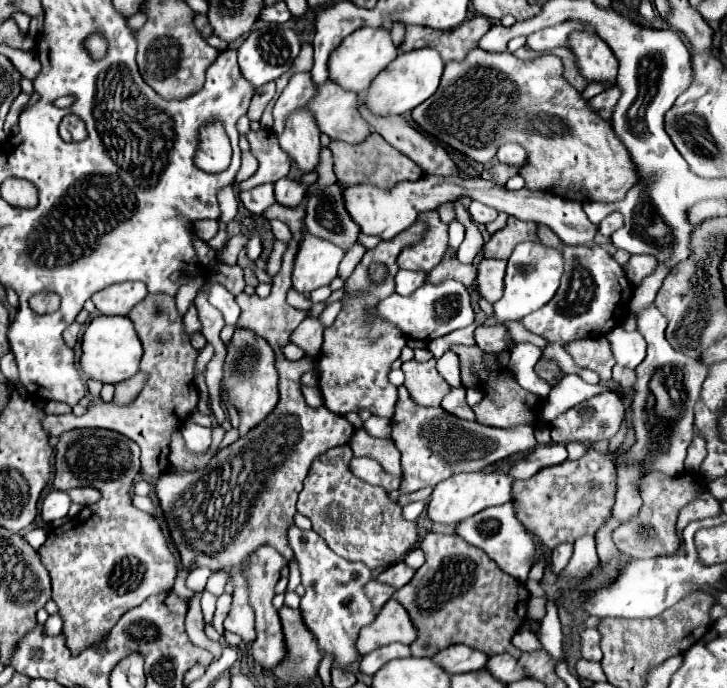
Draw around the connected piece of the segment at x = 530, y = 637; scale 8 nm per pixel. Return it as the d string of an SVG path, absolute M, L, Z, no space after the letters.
M519 630L515 636L513 636L513 644L521 650L521 652L531 652L531 650L537 650L541 644L537 640L537 636L529 630Z

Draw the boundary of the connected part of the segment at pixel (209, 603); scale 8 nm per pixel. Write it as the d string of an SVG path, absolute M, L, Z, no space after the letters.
M203 590L201 596L201 606L203 606L203 616L207 624L213 624L213 614L215 614L215 606L217 606L217 596L213 596L211 592Z

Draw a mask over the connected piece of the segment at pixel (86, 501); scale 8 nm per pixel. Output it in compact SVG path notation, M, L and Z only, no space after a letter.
M73 488L67 492L71 496L73 502L79 502L83 506L91 506L91 504L97 504L99 498L101 498L101 492L95 490L95 488Z

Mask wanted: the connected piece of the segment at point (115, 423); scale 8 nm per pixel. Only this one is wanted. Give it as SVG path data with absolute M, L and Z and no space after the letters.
M157 294L147 296L147 300L139 302L129 318L135 324L135 330L143 342L143 358L141 370L149 374L149 382L143 392L127 406L119 406L113 402L97 402L87 408L83 416L63 414L63 416L45 416L43 428L51 436L61 436L63 432L75 428L107 428L115 430L127 438L131 438L141 448L141 472L147 476L159 476L169 468L169 440L175 428L187 420L191 410L199 402L197 388L193 386L193 366L197 358L197 350L193 350L191 342L183 334L183 320L177 314L175 298Z

